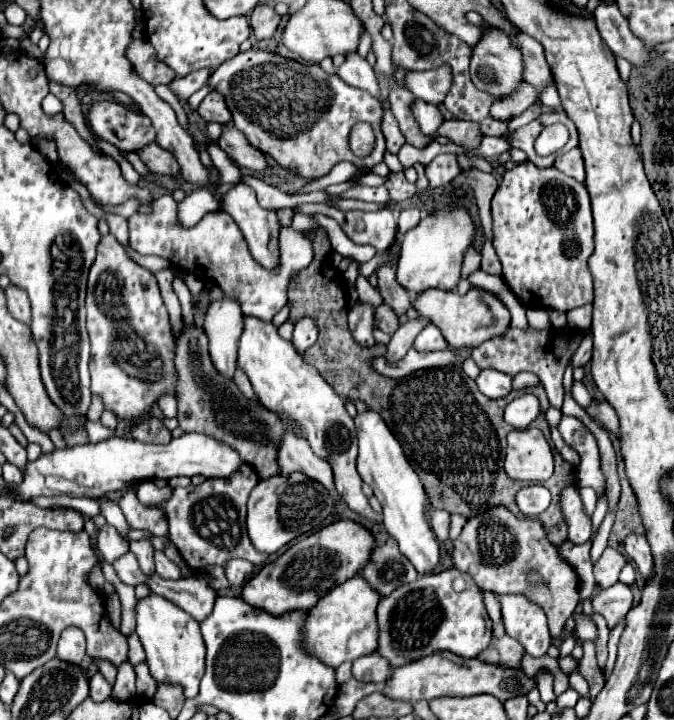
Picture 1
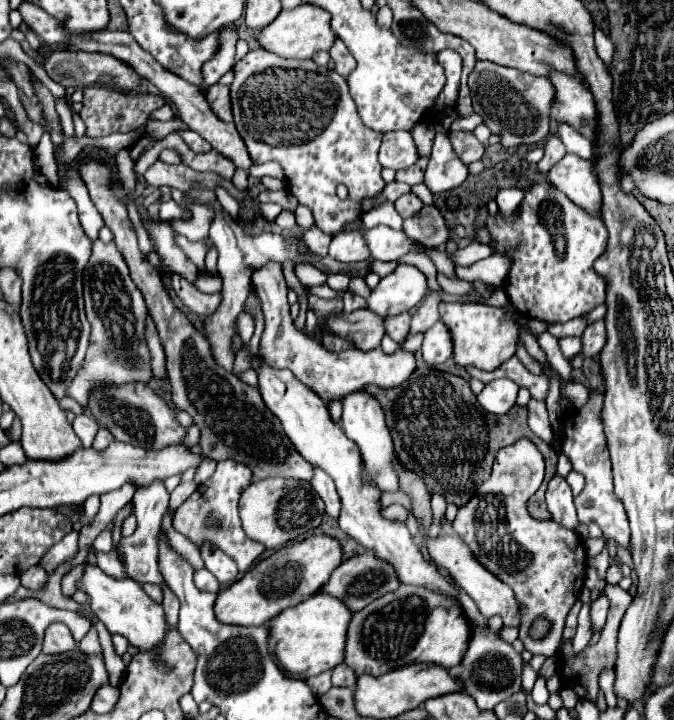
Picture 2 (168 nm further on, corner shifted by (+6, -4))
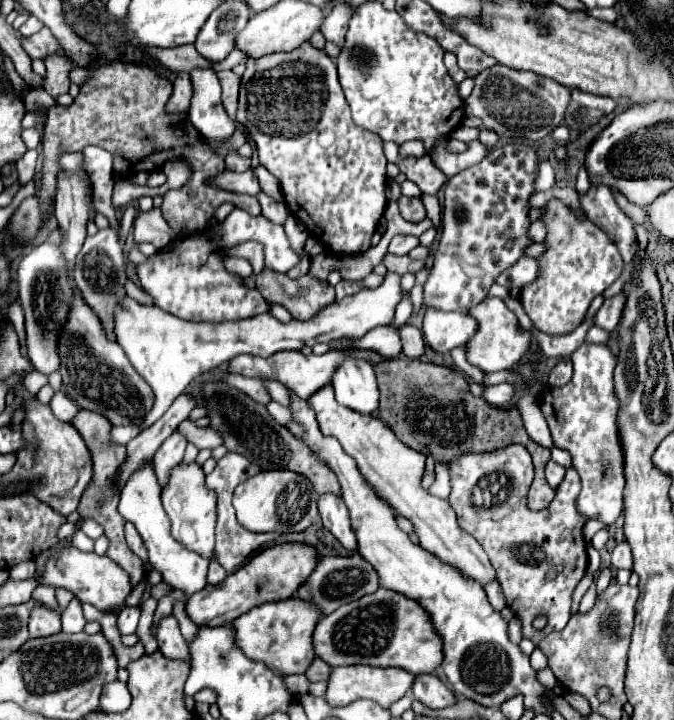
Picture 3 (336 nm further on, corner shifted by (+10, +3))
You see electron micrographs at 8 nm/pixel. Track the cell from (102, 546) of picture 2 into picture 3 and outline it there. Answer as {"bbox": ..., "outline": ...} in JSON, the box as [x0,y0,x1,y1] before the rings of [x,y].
{"bbox":[82,519,104,539],"outline":[[[84,519],[84,521],[82,521],[82,531],[84,531],[90,539],[98,539],[98,537],[104,533],[104,529],[102,529],[94,519]]]}

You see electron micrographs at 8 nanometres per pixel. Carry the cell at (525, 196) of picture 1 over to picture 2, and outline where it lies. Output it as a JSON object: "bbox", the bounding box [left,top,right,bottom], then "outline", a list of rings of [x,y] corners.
{"bbox":[486,182,606,324],"outline":[[[534,182],[524,188],[524,200],[508,216],[504,216],[500,210],[496,214],[488,214],[486,230],[490,232],[488,246],[494,250],[494,254],[510,258],[510,270],[504,280],[504,290],[522,316],[538,318],[552,324],[568,322],[572,318],[578,318],[582,312],[590,312],[598,304],[604,304],[606,280],[596,274],[594,260],[606,248],[606,226],[598,216],[582,212],[578,204],[574,204],[564,192],[554,188],[550,182]]]}

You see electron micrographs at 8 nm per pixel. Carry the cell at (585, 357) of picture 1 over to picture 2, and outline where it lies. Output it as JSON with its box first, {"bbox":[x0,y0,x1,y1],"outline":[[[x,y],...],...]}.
{"bbox":[582,320,606,358],"outline":[[[598,320],[590,324],[582,334],[582,356],[584,358],[596,356],[602,350],[604,342],[606,342],[606,328],[604,328],[604,322]]]}

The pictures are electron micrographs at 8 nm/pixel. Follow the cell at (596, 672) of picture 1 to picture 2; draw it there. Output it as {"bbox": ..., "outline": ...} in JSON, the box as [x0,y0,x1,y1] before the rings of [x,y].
{"bbox":[590,596,608,634],"outline":[[[600,596],[592,608],[590,608],[590,624],[592,624],[592,634],[600,632],[606,622],[606,612],[608,612],[608,598]]]}

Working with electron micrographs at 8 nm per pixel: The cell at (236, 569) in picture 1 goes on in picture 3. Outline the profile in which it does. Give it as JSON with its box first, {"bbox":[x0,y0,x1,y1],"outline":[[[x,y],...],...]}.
{"bbox":[162,463,216,559],"outline":[[[178,463],[170,469],[168,485],[162,487],[162,505],[170,519],[170,533],[186,549],[212,559],[214,549],[214,525],[216,525],[216,493],[206,487],[204,471],[198,463]]]}

